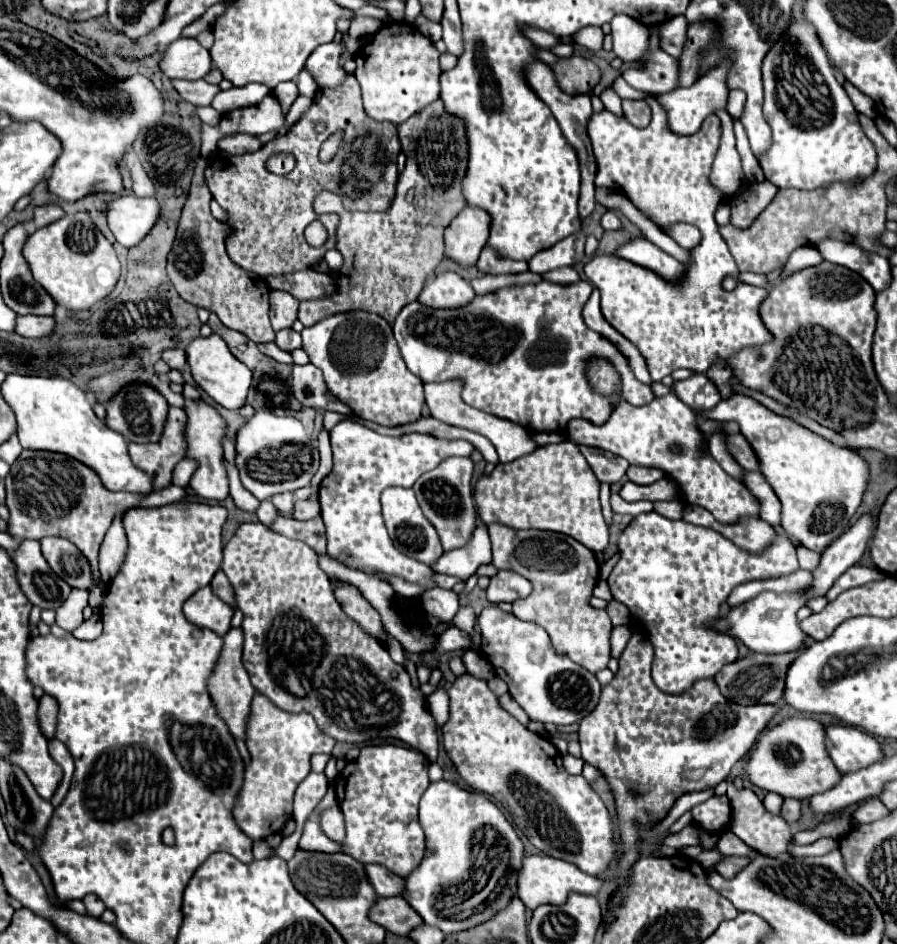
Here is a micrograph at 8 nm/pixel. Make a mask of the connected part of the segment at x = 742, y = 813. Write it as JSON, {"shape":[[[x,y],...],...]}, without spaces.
{"shape":[[[727,779],[727,785],[729,785],[727,797],[729,797],[729,801],[731,801],[731,811],[733,811],[731,831],[733,831],[739,839],[743,839],[749,847],[753,847],[753,849],[757,849],[757,851],[761,851],[761,853],[765,853],[765,855],[769,855],[769,857],[777,857],[777,855],[785,853],[787,847],[789,847],[789,843],[791,843],[791,837],[793,837],[791,825],[787,825],[779,815],[771,815],[771,813],[763,807],[761,799],[759,799],[751,789],[745,789],[745,787],[737,789],[731,779]]]}

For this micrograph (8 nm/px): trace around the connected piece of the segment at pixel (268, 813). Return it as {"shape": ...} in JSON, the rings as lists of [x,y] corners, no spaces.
{"shape":[[[255,693],[247,725],[247,749],[251,753],[251,765],[245,769],[245,783],[233,807],[235,821],[241,831],[253,841],[281,831],[281,825],[291,819],[293,793],[311,769],[311,755],[331,753],[333,745],[335,739],[325,735],[309,713],[281,711],[265,695]]]}

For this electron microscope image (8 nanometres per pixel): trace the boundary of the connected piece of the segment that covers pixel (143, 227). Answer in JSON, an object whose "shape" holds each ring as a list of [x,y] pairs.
{"shape":[[[119,197],[113,199],[107,209],[109,229],[127,249],[145,239],[145,233],[153,229],[157,217],[161,217],[161,207],[153,197]]]}

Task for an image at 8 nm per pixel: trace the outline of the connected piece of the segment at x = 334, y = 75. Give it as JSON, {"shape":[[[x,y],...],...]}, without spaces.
{"shape":[[[347,37],[347,45],[345,41],[339,41],[339,43],[325,43],[321,47],[317,47],[307,63],[305,63],[305,71],[311,73],[313,81],[321,87],[321,89],[335,89],[337,85],[341,85],[341,81],[345,81],[345,77],[349,75],[341,65],[339,65],[339,55],[343,49],[349,49],[349,51],[359,51],[359,41],[357,39],[351,39]]]}

